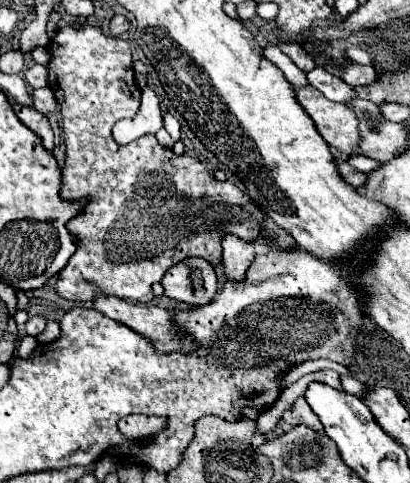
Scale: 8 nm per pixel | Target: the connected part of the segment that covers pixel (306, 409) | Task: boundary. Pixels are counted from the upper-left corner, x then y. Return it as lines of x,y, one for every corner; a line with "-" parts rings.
298,399
298,401
296,401
296,405
294,405
290,411
286,411
286,413
284,413
284,421
286,421
286,423
290,423
292,427
298,427
298,425
306,425
306,427
308,427
308,425
310,425
316,433
326,435
326,433
322,431
322,423
318,423
318,415
314,415
314,411
310,411
310,405
308,405
304,399

